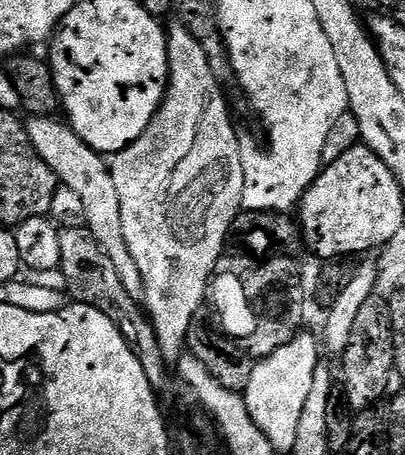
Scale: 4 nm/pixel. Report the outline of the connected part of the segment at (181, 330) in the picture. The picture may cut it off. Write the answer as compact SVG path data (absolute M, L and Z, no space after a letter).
M179 23L167 26L168 34L168 90L164 92L164 102L158 107L154 119L142 131L134 143L130 143L121 153L111 158L110 168L114 187L118 191L118 203L122 203L122 235L126 235L126 247L130 247L130 255L134 255L134 263L138 263L138 275L142 275L142 287L144 288L143 308L148 314L148 320L156 329L156 338L160 344L160 350L165 362L172 363L185 352L188 340L188 328L196 320L201 312L200 304L205 304L210 293L210 282L216 271L216 264L225 256L224 241L229 240L228 232L234 223L237 213L242 209L242 187L244 186L244 172L242 171L242 155L240 154L241 138L236 138L236 129L232 126L232 117L228 114L228 105L224 102L224 93L221 82L210 71L210 59L198 43L195 35L189 29Z

